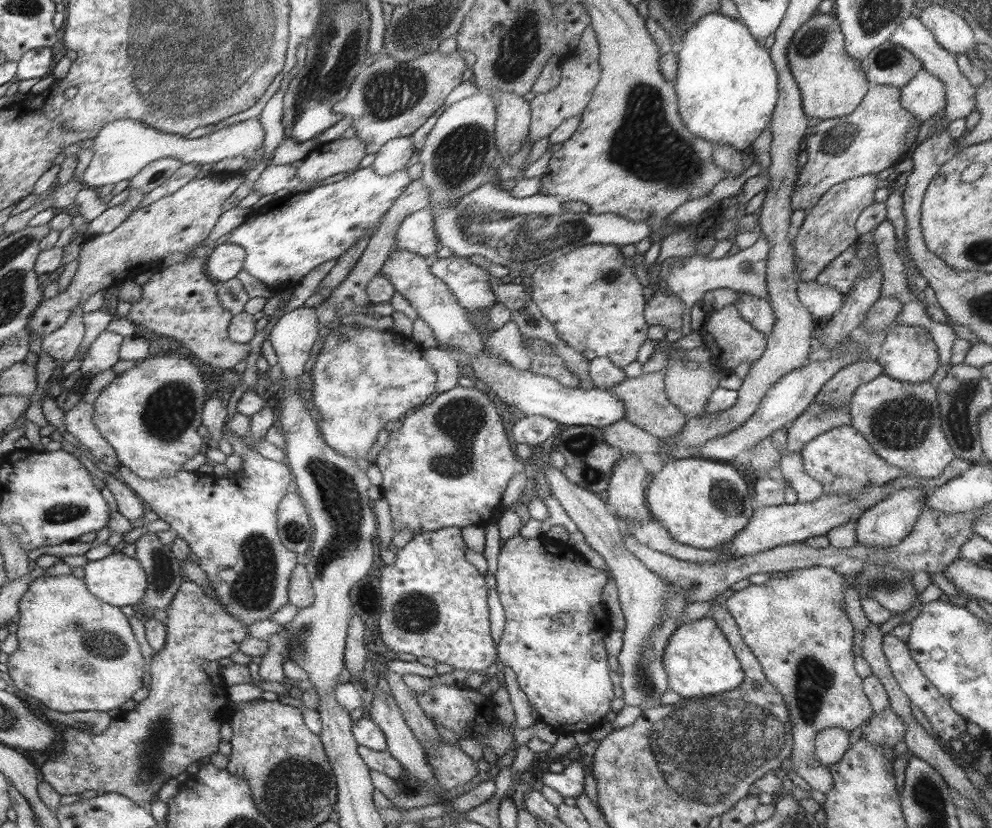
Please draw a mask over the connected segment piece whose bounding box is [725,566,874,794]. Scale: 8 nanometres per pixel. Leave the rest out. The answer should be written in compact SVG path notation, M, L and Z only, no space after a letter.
M812 566L782 576L734 592L725 606L738 624L744 643L755 653L767 678L782 691L790 709L794 725L791 768L812 789L825 794L835 780L829 767L815 755L818 734L832 727L851 732L874 712L863 691L863 678L854 670L854 628L845 611L844 575L831 567Z

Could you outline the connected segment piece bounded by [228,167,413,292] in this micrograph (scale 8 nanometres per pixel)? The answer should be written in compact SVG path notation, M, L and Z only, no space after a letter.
M372 167L358 168L340 182L318 185L308 191L290 196L287 194L278 196L276 201L251 213L238 228L232 230L228 243L243 246L247 251L243 268L254 278L258 278L275 292L294 289L296 284L316 266L332 258L342 257L347 250L362 240L369 230L376 231L384 222L388 211L399 200L400 195L407 192L408 185L411 185L412 181L412 174L409 174L407 169L384 176Z

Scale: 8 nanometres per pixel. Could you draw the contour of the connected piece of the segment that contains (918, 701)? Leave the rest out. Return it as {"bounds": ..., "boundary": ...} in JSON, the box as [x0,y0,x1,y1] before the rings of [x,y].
{"bounds":[883,633,966,749],"boundary":[[[890,633],[885,634],[883,642],[883,653],[888,659],[893,677],[897,680],[900,688],[908,695],[910,702],[914,706],[918,706],[922,712],[928,717],[936,734],[940,736],[939,743],[946,744],[950,749],[950,741],[958,738],[960,732],[966,732],[966,718],[957,712],[948,702],[948,699],[935,687],[935,685],[927,678],[927,675],[920,670],[918,663],[910,651],[910,645],[902,642],[900,638],[892,636]]]}

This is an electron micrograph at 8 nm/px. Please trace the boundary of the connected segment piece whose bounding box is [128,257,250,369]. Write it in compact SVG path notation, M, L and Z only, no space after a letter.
M190 257L153 272L149 281L142 286L140 301L134 305L128 318L139 328L149 328L159 335L182 342L195 357L210 366L234 369L240 360L248 357L250 346L231 341L232 314L219 302L218 286L204 270L203 262Z

